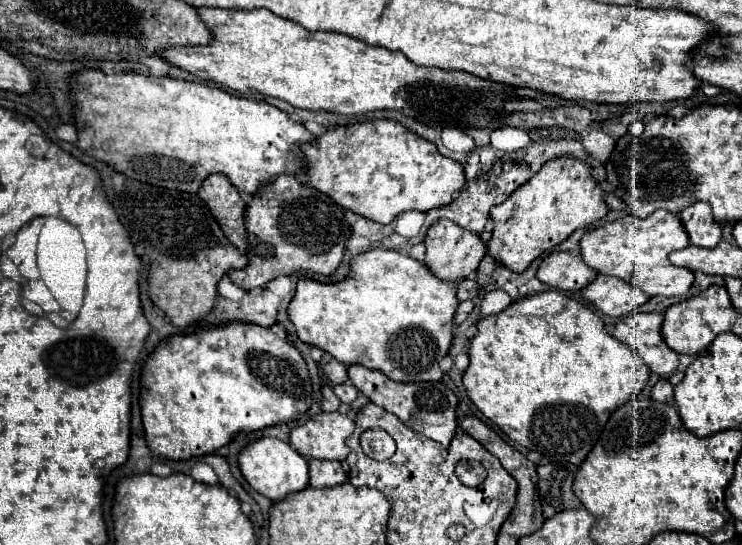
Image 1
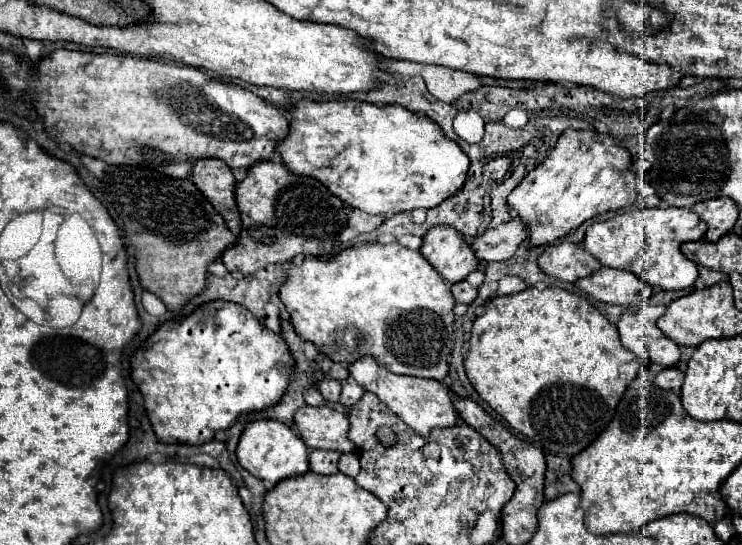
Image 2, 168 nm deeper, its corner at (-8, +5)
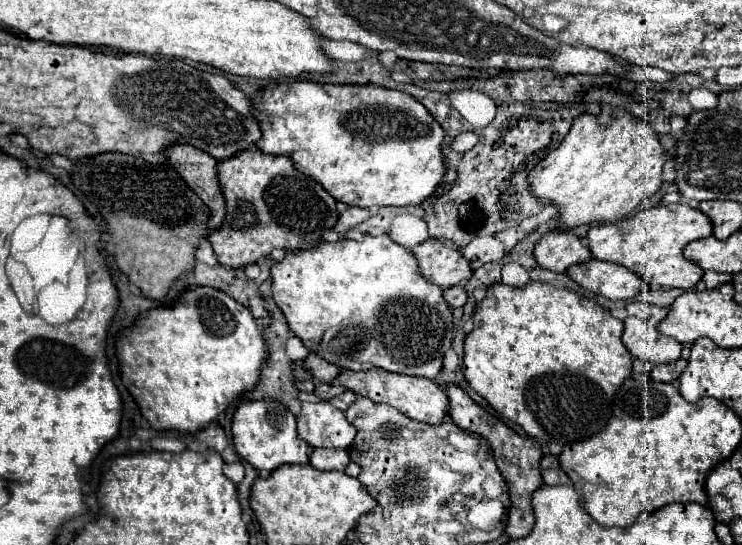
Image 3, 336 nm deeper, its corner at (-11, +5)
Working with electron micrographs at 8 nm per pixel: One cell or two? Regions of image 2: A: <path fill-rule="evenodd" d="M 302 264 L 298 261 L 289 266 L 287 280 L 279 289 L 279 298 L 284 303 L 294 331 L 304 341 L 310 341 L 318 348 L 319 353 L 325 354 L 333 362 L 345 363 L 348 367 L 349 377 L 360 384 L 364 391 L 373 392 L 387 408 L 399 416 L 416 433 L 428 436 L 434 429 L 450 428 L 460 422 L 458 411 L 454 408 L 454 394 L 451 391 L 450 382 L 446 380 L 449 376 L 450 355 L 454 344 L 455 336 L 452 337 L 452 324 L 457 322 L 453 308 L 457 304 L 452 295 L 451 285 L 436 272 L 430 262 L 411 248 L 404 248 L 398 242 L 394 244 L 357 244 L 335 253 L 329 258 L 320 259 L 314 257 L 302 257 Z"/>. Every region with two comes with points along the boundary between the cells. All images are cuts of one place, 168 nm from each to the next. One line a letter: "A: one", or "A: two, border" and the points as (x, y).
A: two, border (347, 365), (356, 359), (370, 355), (394, 373), (445, 380)

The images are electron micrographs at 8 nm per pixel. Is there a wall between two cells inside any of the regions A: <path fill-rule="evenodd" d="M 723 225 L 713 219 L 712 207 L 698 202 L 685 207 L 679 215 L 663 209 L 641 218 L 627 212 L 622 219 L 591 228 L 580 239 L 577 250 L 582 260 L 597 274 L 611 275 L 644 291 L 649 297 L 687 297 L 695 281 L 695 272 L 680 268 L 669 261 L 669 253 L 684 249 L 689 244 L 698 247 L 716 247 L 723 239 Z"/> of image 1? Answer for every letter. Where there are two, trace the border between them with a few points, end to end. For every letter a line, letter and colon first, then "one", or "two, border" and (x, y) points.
A: two, border (678, 215), (684, 229), (690, 243)

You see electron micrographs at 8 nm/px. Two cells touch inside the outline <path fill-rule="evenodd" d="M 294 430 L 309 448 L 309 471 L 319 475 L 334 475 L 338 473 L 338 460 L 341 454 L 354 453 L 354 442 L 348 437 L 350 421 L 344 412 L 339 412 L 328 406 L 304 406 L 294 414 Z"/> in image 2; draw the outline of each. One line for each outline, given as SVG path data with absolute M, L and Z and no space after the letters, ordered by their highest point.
M304 406L294 414L294 430L309 450L333 450L354 453L354 442L348 437L350 421L344 412L328 406Z
M310 450L309 471L319 475L337 474L340 455L340 453L333 450Z

